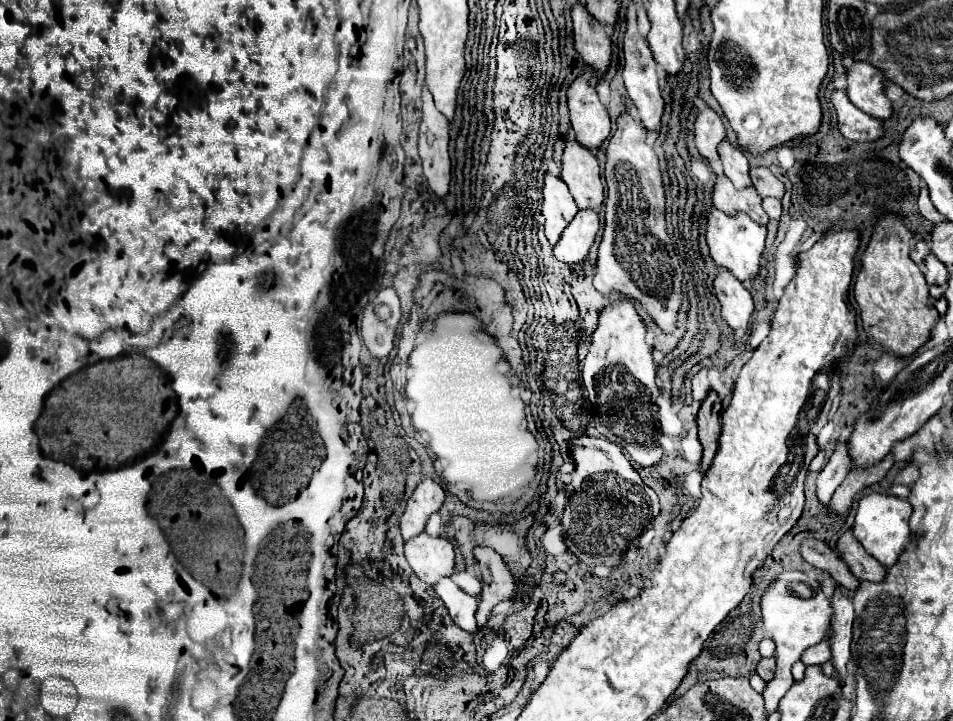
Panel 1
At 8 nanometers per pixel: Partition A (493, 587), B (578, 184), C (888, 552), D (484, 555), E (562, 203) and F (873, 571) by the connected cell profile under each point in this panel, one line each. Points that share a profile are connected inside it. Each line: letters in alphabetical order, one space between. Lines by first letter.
A D
B
C
E
F

